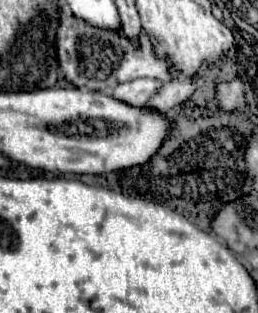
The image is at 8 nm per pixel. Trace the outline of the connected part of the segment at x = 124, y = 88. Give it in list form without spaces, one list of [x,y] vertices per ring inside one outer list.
[[[141,78],[141,80],[131,80],[131,82],[115,86],[109,92],[109,96],[113,96],[119,102],[125,102],[129,106],[141,108],[149,100],[149,96],[153,92],[157,92],[159,88],[161,88],[159,80],[155,80],[155,78]]]

